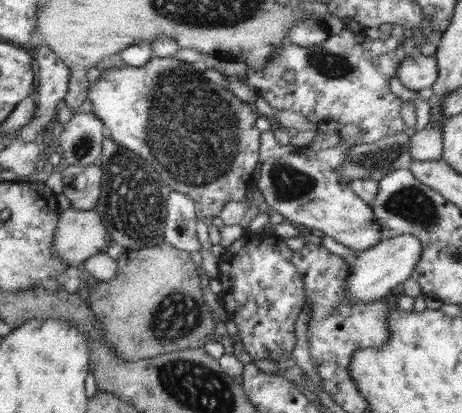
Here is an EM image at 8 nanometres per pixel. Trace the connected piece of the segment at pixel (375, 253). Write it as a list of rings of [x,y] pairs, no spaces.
[[[402,234],[394,236],[390,239],[384,239],[378,243],[376,247],[372,249],[366,249],[365,251],[359,251],[358,257],[352,259],[350,263],[350,277],[346,281],[346,298],[350,304],[358,304],[358,300],[362,302],[374,302],[376,300],[384,299],[386,296],[390,296],[390,293],[396,285],[408,281],[414,274],[414,267],[421,259],[422,244],[415,239],[414,234]]]

